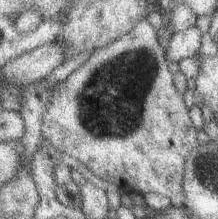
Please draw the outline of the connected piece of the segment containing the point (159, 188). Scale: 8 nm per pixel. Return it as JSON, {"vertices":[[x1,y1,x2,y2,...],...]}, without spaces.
{"vertices":[[143,19,135,28,115,42,109,43,106,47,95,51,66,81,60,82,53,91,50,105,43,115,42,135,57,150,63,151,74,164,84,164,93,174,109,180,109,182,120,187,123,192,135,191,143,194,161,194,171,199,175,194,184,190,184,174,186,173,186,162,190,154,198,148,199,138,197,138,197,128,191,122,189,108,183,101,183,94,175,88,175,76,169,70,169,60,166,50,163,50,159,38,157,38,157,28,151,25,147,19]]}

